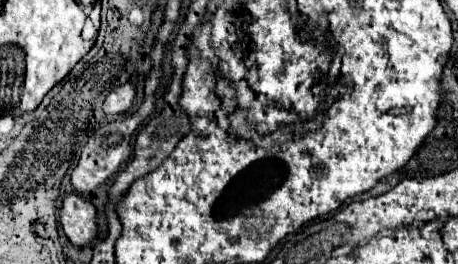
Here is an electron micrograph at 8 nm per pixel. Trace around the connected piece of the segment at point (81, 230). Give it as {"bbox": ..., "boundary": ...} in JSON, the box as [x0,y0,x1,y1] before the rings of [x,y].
{"bbox":[60,194,98,248],"boundary":[[[70,194],[62,202],[60,226],[74,246],[84,248],[98,236],[98,210],[90,200]]]}

